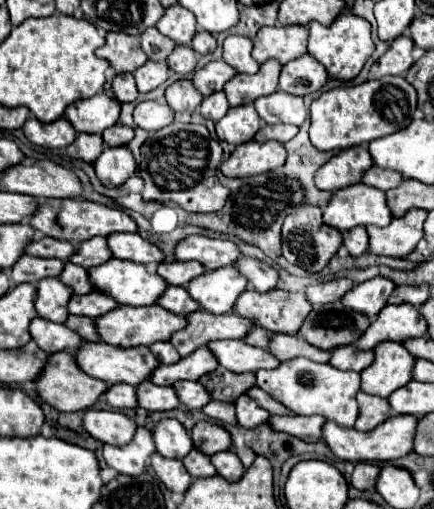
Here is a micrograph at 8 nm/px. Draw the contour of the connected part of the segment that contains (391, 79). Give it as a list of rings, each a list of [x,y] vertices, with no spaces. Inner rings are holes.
[[[384,76],[360,86],[324,92],[310,106],[310,140],[318,150],[342,150],[404,130],[416,112],[416,90],[404,76]]]

